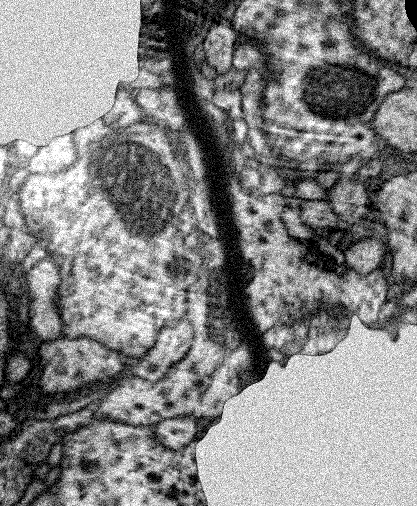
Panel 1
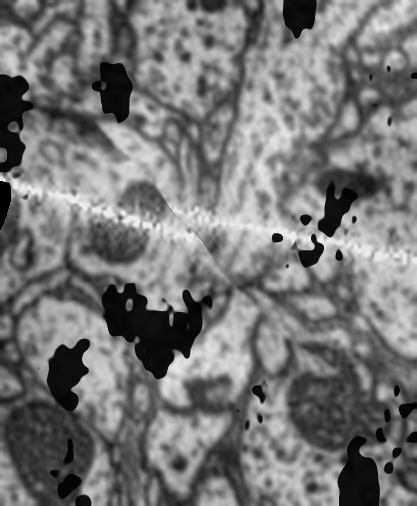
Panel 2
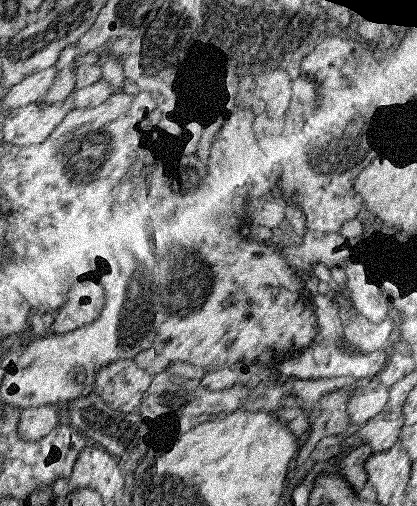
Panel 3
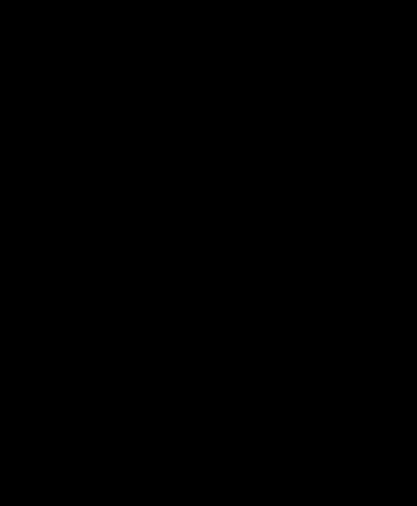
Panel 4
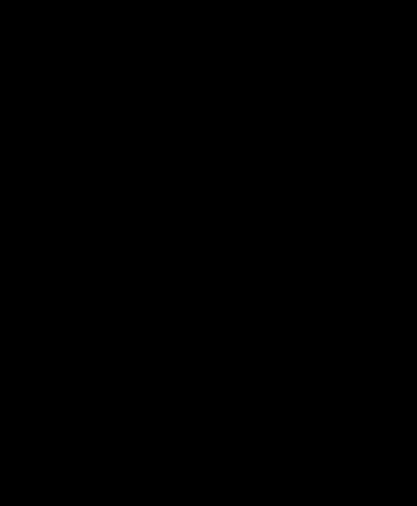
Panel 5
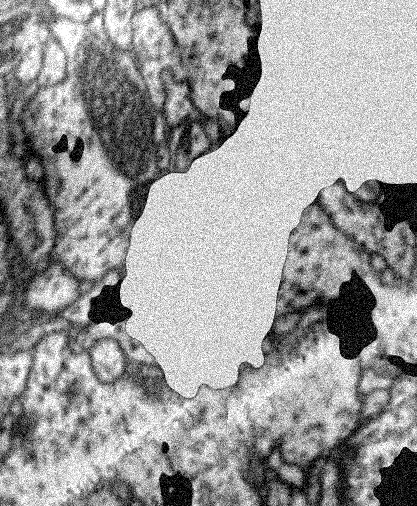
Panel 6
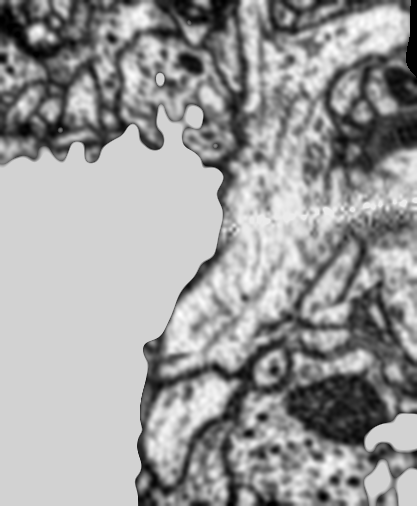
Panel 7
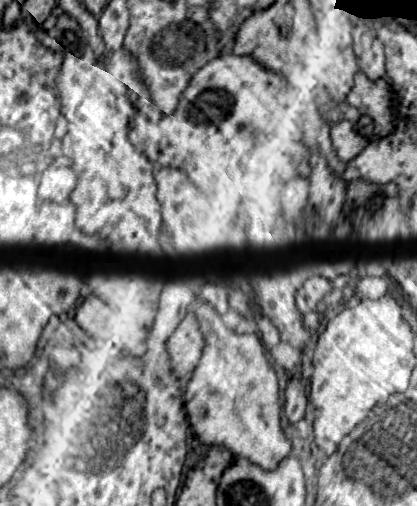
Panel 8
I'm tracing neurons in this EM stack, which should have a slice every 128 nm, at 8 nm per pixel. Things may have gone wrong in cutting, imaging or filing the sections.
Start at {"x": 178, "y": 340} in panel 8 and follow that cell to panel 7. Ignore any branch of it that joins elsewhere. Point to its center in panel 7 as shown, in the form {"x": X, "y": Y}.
{"x": 270, "y": 369}

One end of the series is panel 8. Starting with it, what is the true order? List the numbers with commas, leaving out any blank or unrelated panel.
8, 2, 7, 6, 1, 3

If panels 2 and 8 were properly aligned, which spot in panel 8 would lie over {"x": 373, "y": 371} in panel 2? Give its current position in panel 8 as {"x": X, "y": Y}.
{"x": 42, "y": 382}

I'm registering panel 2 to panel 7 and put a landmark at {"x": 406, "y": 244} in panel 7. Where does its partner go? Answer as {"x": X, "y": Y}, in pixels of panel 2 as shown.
{"x": 394, "y": 210}

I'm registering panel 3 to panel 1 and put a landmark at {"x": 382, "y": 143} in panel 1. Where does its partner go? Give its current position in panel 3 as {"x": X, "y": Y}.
{"x": 362, "y": 197}

